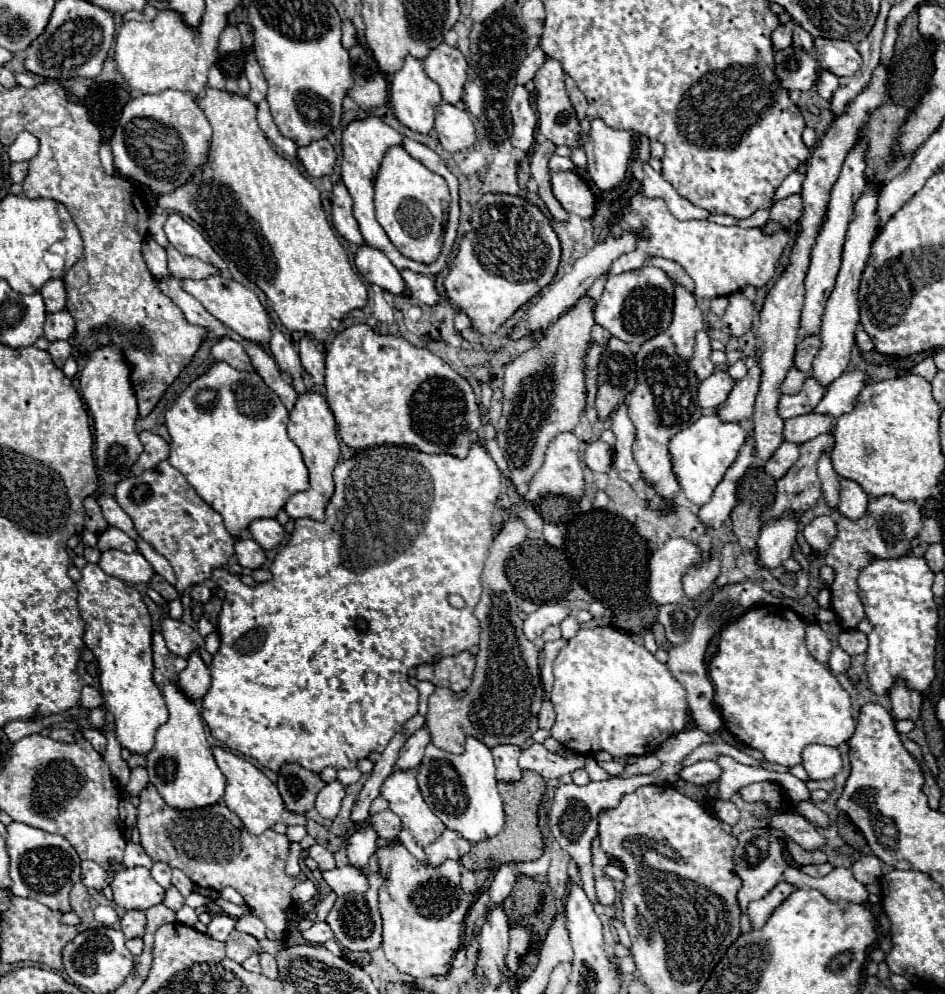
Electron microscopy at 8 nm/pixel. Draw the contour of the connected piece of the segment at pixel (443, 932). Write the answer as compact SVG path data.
M393 839L377 851L379 875L385 879L379 889L379 911L383 917L383 951L387 959L403 973L411 977L439 977L447 975L453 955L463 943L463 921L469 911L469 897L461 889L461 865L459 861L445 861L439 867L417 861L409 849Z

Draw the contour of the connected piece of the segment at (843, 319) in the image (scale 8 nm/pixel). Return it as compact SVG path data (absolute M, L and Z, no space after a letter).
M867 185L865 193L861 195L861 199L855 205L855 221L851 221L849 229L847 229L847 241L843 245L843 263L837 275L837 283L835 289L827 301L823 319L821 319L821 349L813 359L813 369L811 369L811 377L821 385L827 387L831 385L835 379L839 379L847 365L849 365L849 357L851 357L851 349L855 345L855 329L859 325L859 303L857 303L857 289L859 289L859 279L865 267L865 259L869 257L869 247L877 235L877 225L879 219L875 215L877 209L877 189Z

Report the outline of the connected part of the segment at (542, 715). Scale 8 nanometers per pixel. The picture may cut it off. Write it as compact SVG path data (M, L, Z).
M549 697L542 703L542 707L538 713L538 726L541 729L551 729L555 723L555 711Z

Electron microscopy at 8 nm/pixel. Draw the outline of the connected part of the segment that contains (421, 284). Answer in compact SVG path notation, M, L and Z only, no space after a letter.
M403 269L401 277L405 281L405 285L409 287L411 295L417 297L419 301L427 303L427 305L435 305L439 301L439 293L435 291L435 279L423 273L415 273L411 269Z

